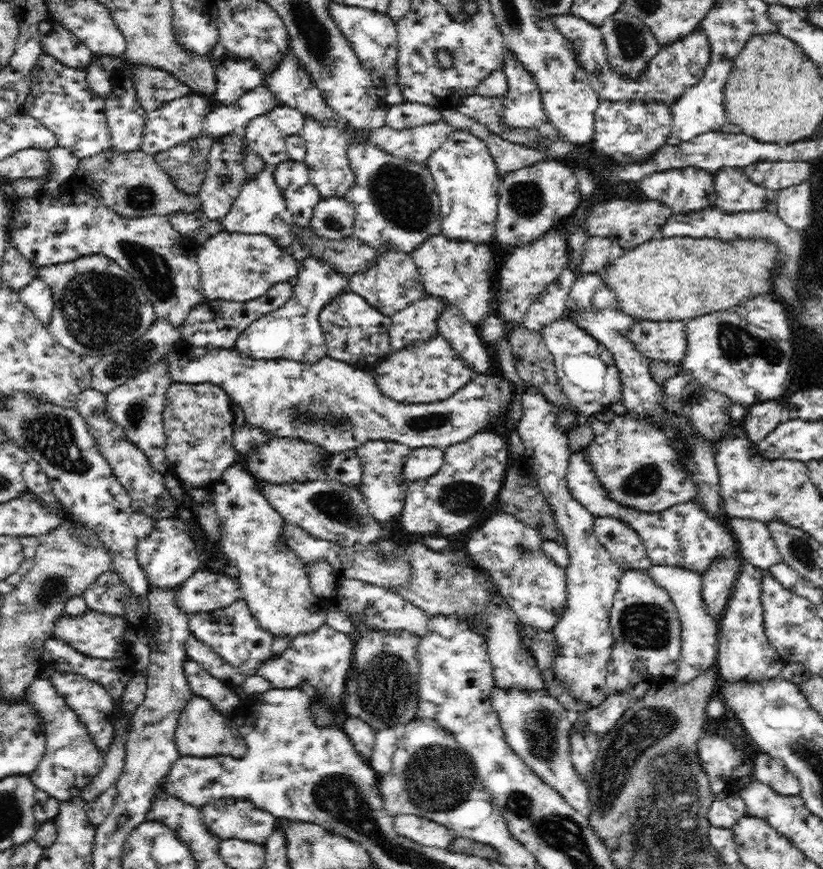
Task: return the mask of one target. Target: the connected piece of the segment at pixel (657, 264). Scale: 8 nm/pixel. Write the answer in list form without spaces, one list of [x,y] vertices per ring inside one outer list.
[[[672,237],[662,239],[652,239],[644,244],[639,244],[633,249],[628,249],[618,254],[615,259],[605,268],[603,280],[606,281],[607,288],[614,293],[617,302],[617,308],[627,316],[644,321],[689,321],[693,318],[701,317],[704,314],[710,314],[714,311],[729,310],[738,306],[744,300],[750,300],[754,296],[766,294],[770,290],[770,270],[774,270],[778,258],[778,249],[774,244],[769,244],[766,240],[742,240],[718,241],[711,238],[690,238],[690,237]]]

